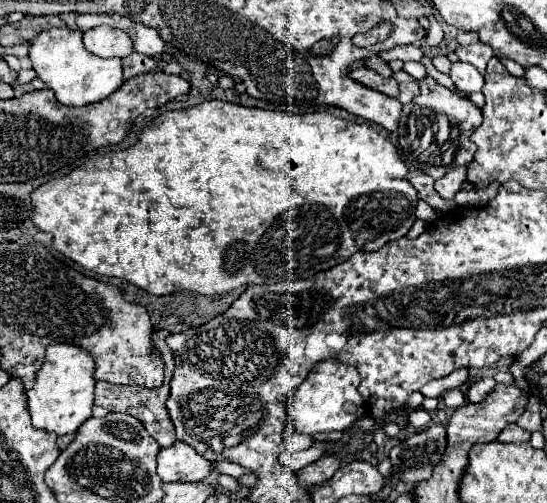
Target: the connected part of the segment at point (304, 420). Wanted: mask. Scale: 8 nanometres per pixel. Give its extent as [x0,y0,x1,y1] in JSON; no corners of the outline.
[289,359,365,433]

